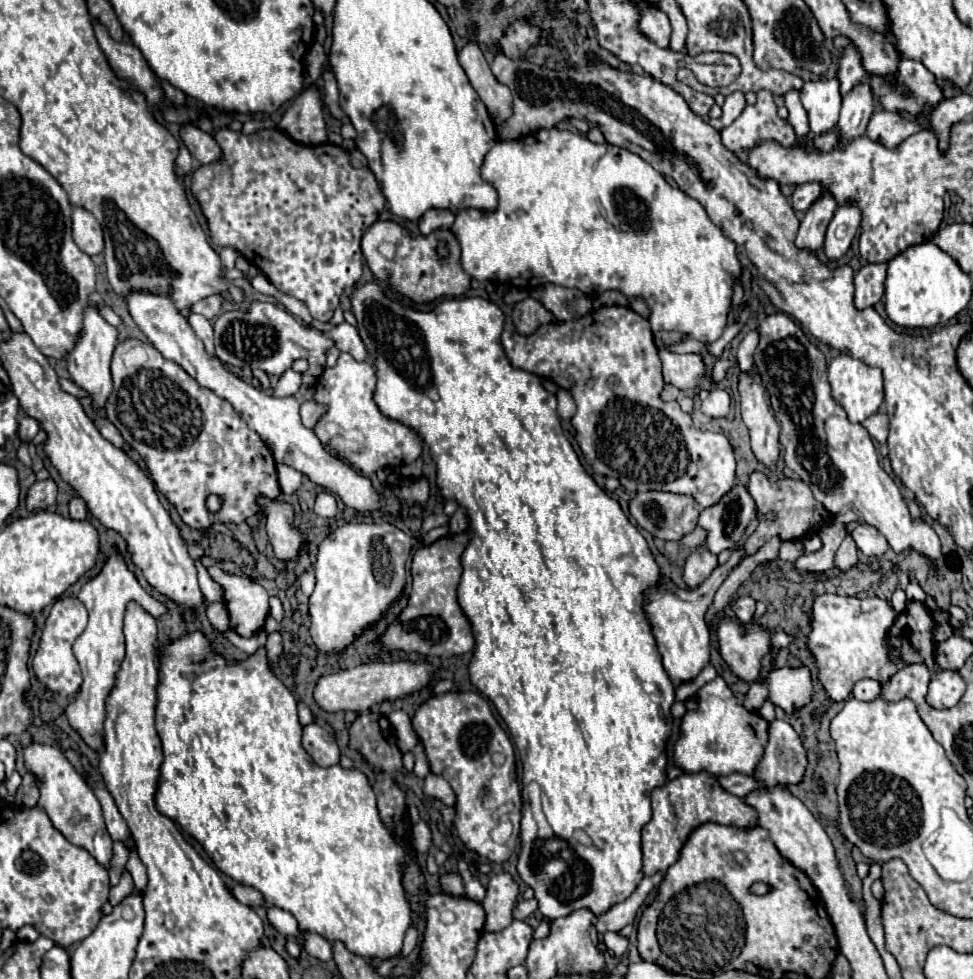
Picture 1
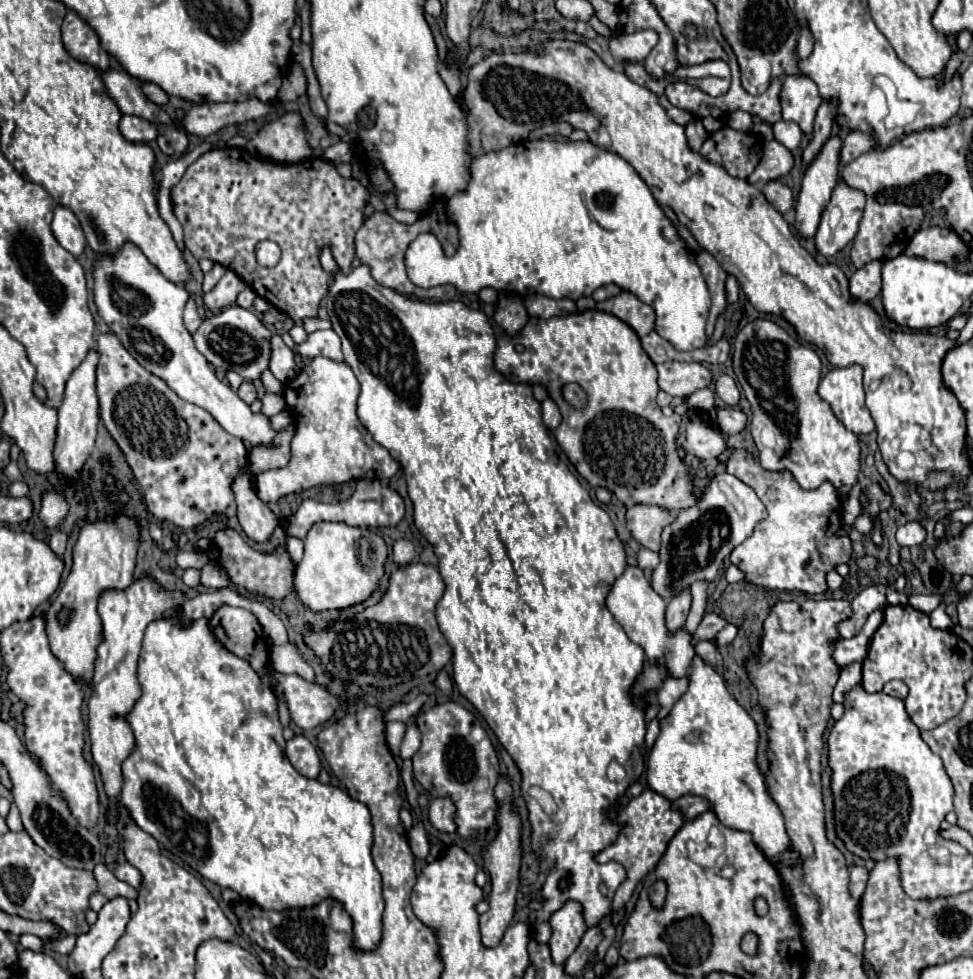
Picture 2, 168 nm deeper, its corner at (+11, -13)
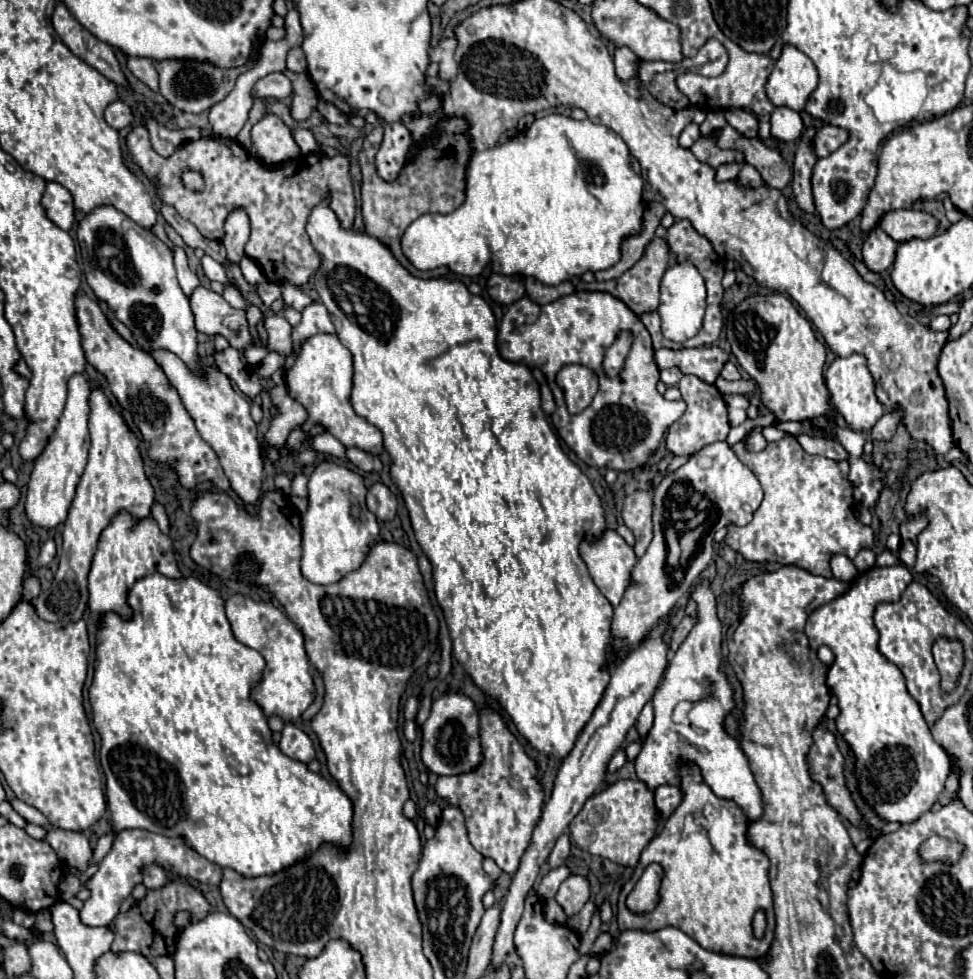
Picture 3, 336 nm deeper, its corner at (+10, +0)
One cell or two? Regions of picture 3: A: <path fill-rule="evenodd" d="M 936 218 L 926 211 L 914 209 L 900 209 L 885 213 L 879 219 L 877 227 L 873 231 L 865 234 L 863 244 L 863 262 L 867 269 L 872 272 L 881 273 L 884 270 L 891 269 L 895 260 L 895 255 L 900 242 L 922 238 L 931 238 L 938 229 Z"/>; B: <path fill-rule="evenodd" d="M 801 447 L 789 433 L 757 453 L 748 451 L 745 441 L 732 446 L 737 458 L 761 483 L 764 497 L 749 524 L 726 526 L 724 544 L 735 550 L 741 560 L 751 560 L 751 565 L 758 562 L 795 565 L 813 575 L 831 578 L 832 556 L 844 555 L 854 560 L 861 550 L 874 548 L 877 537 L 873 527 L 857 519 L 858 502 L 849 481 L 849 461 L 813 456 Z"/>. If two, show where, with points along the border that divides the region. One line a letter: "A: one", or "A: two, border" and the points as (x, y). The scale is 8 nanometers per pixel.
A: two, border (877, 227), (881, 227), (899, 242)
B: one

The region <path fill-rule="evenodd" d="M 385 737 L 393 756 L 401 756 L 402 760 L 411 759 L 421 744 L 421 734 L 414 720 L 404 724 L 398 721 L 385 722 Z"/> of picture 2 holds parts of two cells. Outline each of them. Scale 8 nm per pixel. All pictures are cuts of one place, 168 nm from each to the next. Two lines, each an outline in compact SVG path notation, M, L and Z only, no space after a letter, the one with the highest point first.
M414 720L407 723L404 739L400 746L400 756L402 760L411 759L416 754L421 744L421 734Z
M398 721L385 722L385 737L393 756L400 756L400 746L407 731L407 724Z

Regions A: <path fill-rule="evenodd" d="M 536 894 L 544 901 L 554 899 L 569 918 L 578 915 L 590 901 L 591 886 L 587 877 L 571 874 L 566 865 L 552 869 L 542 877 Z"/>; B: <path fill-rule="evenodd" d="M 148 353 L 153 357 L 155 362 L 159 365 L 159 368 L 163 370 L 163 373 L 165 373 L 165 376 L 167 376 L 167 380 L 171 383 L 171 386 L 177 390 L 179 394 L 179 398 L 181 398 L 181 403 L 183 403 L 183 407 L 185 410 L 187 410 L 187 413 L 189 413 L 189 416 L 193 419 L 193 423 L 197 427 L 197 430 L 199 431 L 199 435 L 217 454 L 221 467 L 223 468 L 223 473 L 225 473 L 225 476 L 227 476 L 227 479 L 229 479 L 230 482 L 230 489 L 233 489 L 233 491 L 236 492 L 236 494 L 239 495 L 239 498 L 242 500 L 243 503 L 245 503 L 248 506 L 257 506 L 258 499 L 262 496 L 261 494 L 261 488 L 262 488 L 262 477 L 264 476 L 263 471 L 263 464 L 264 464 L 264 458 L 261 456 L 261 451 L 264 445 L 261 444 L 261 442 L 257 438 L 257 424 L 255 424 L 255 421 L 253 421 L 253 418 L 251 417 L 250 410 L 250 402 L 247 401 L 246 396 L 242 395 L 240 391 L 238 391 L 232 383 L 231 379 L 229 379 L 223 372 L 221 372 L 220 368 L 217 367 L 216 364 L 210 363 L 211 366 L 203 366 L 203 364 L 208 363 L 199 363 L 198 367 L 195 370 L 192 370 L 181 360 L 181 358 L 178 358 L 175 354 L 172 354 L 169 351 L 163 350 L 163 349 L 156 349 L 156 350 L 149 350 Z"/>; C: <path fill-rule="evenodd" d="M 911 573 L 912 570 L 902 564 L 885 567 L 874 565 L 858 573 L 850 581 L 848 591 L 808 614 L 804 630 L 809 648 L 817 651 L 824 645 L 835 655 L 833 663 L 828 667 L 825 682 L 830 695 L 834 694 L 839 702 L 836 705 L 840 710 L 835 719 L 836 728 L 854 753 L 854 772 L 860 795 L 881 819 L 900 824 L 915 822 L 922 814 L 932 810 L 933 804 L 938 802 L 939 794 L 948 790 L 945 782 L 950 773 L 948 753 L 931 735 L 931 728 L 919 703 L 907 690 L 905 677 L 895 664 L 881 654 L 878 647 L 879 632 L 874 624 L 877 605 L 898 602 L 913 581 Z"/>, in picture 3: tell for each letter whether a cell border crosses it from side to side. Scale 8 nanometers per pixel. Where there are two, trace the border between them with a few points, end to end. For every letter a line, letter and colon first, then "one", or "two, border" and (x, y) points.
A: two, border (571, 874), (558, 885), (554, 898)
B: one
C: one

